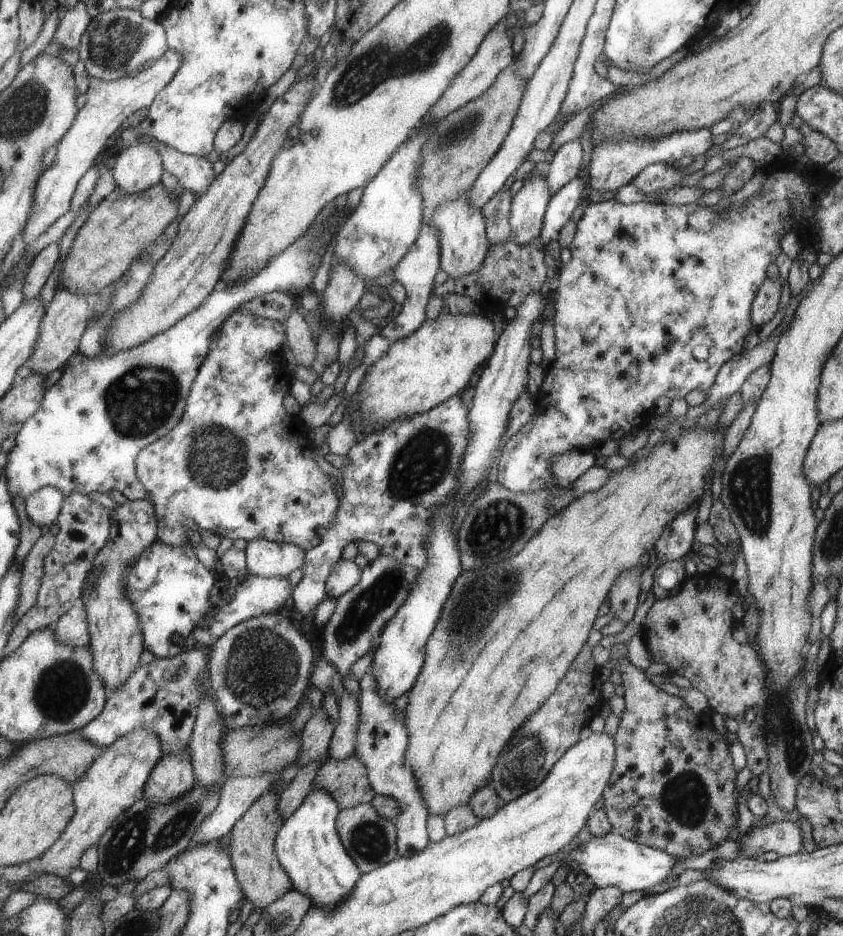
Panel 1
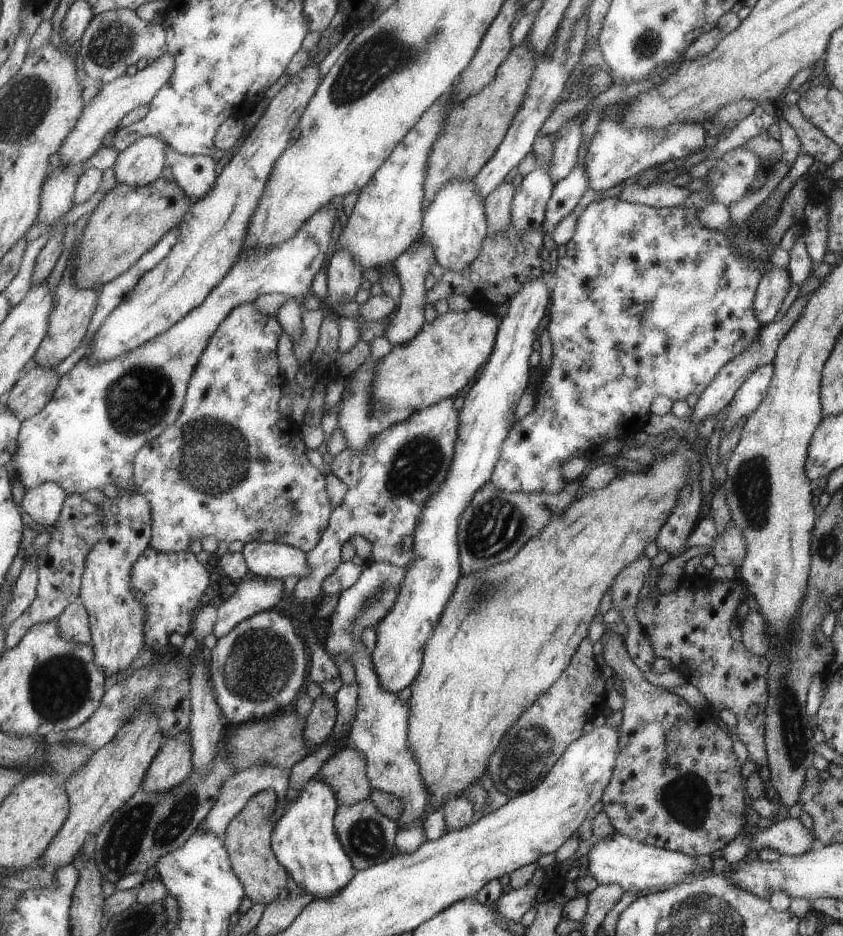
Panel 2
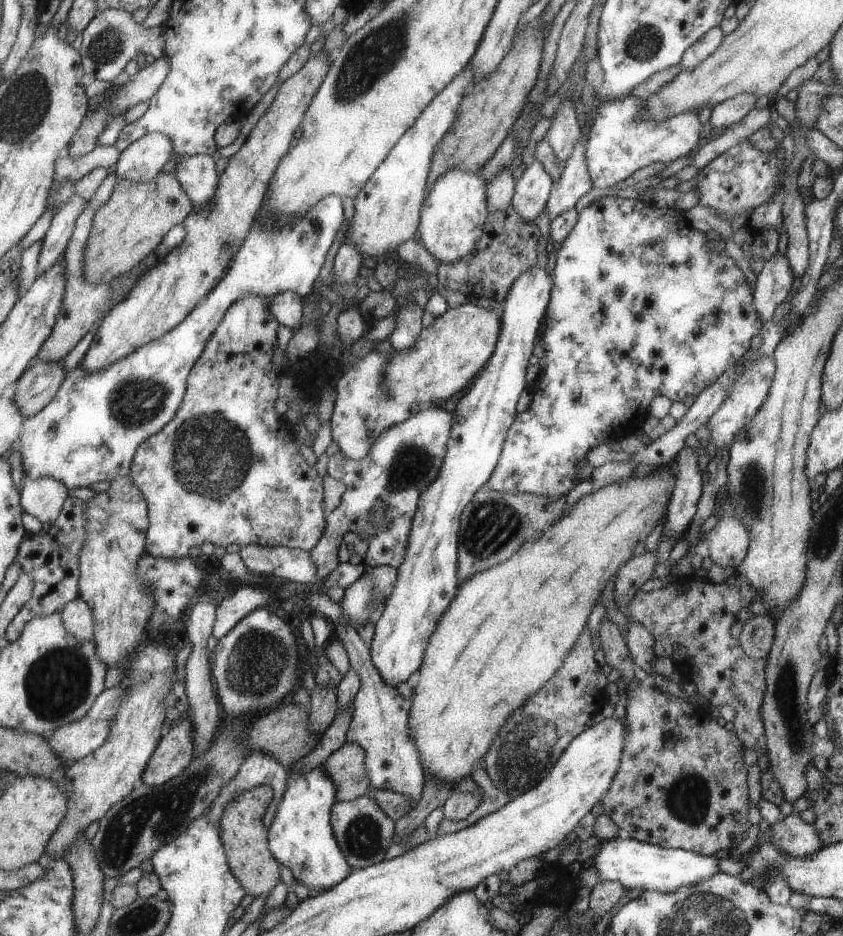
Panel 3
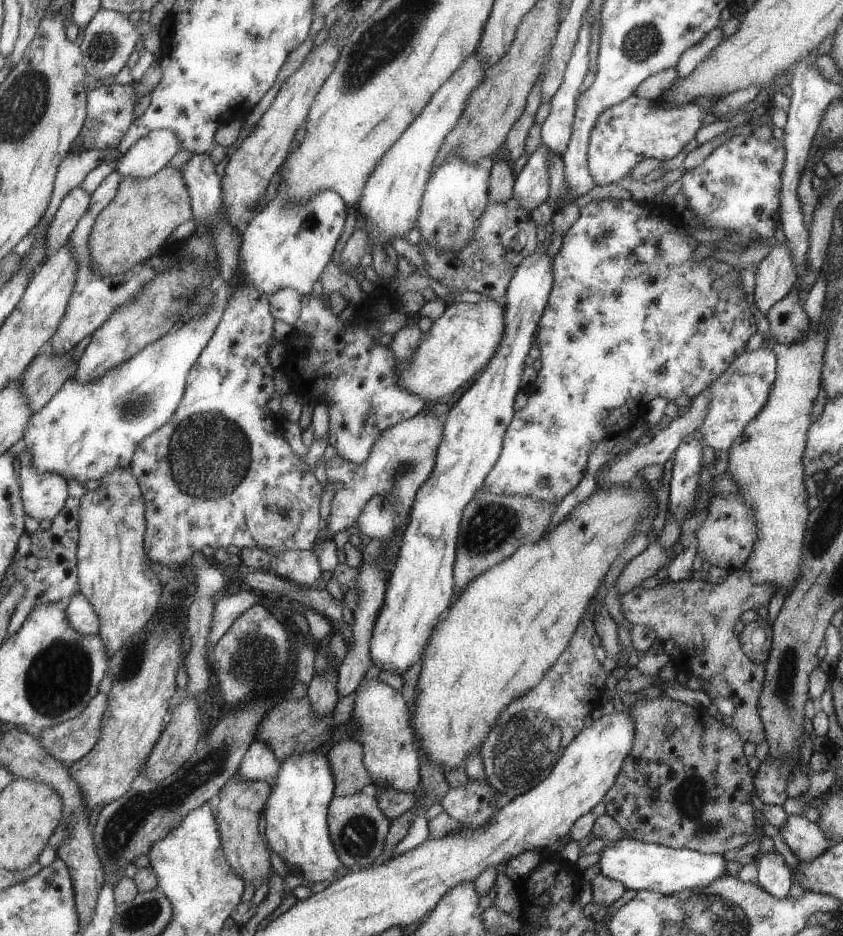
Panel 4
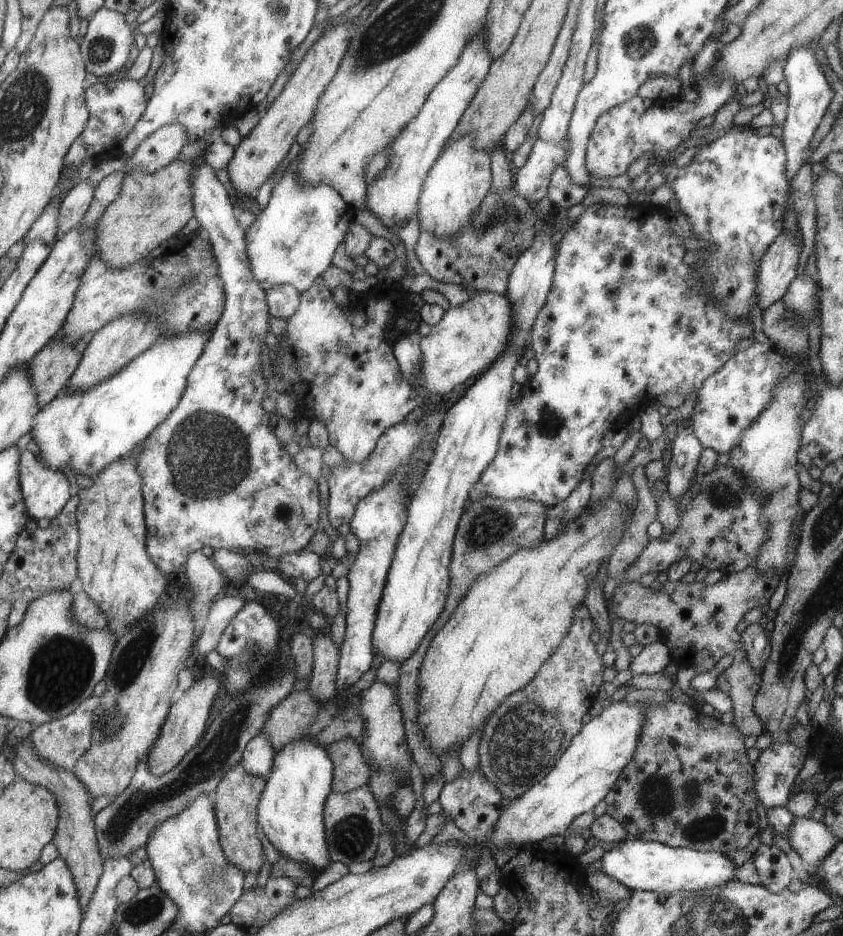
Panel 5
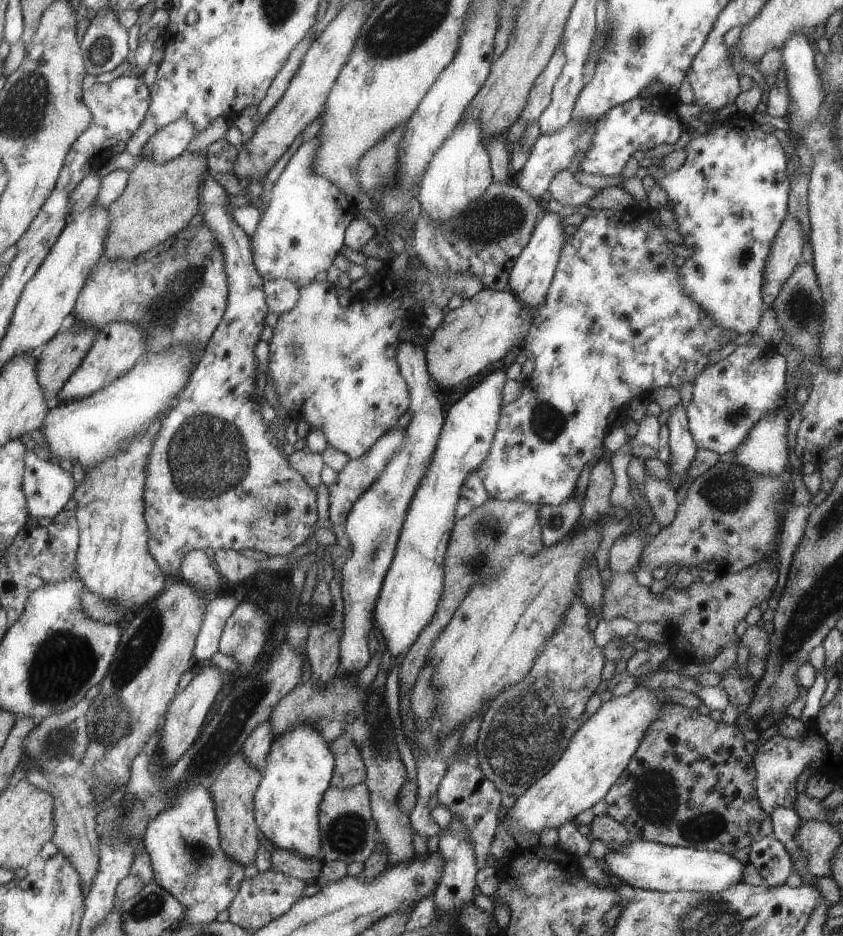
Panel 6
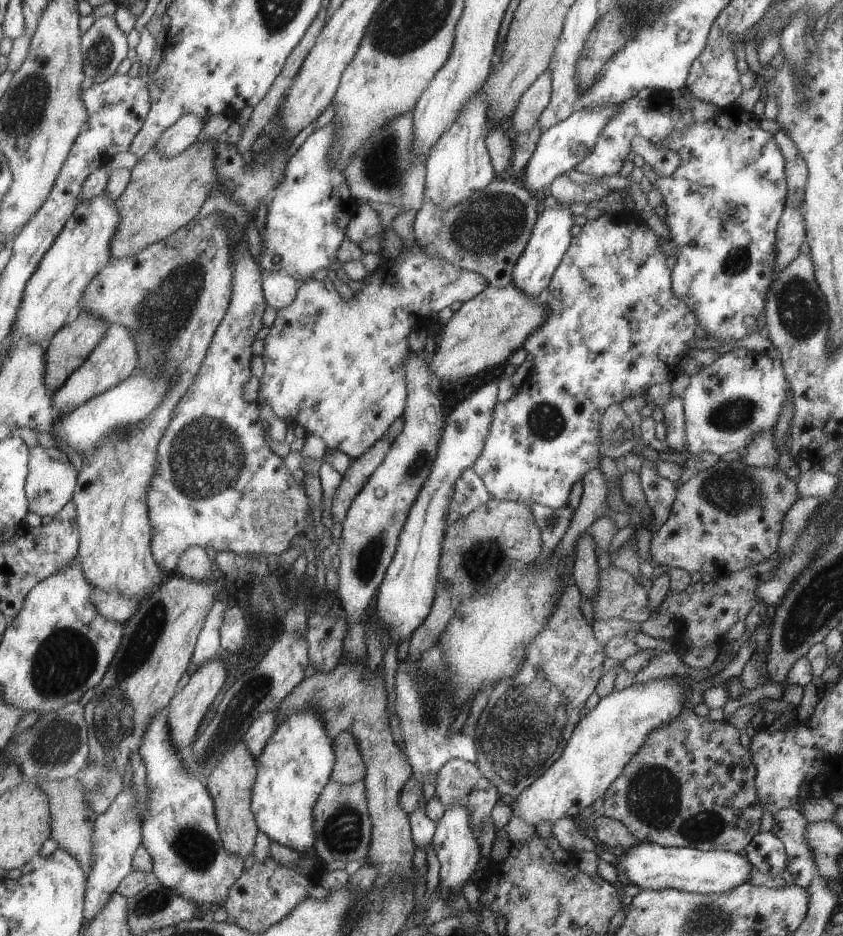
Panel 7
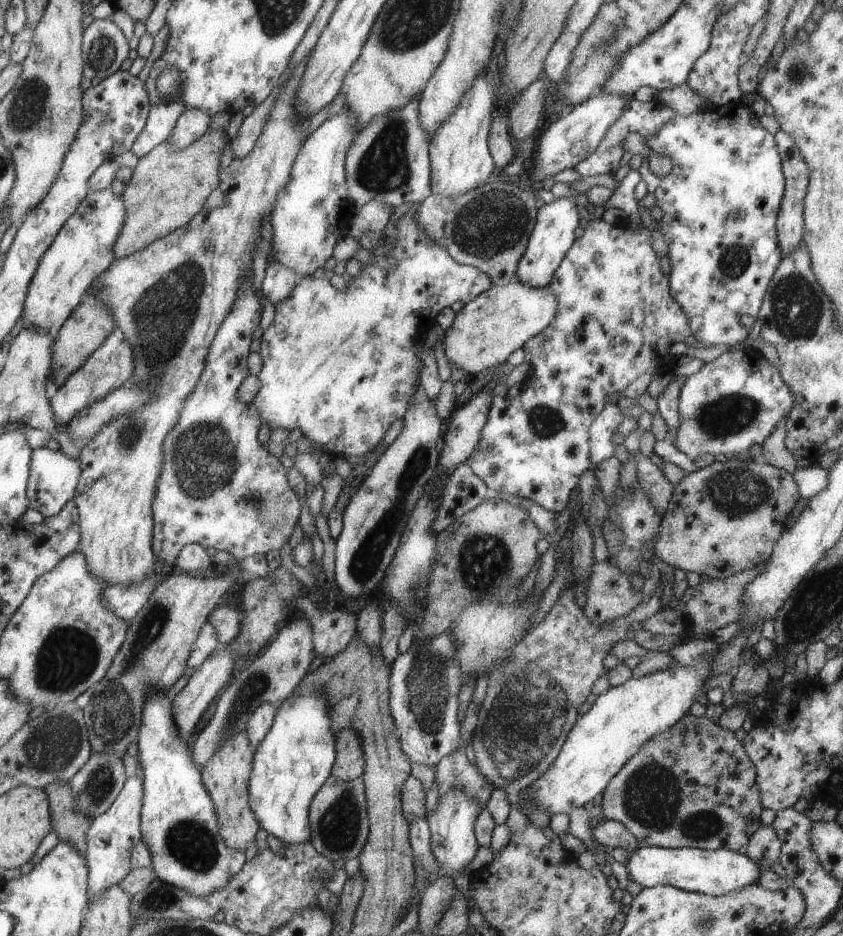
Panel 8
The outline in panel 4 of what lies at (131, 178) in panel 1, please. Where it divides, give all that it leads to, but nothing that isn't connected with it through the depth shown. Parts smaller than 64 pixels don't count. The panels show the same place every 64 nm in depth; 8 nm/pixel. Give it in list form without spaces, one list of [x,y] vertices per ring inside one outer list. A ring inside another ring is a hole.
[[[153,131],[121,155],[115,170],[123,177],[150,178],[166,167],[169,160],[179,152],[179,144],[174,131]]]

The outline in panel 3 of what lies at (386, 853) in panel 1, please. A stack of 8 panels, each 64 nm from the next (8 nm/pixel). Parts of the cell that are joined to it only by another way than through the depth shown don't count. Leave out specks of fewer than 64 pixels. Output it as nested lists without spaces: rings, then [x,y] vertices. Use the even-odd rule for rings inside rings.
[[[368,795],[355,801],[337,801],[331,810],[331,823],[336,842],[354,870],[386,860],[386,851],[394,844],[396,823]]]

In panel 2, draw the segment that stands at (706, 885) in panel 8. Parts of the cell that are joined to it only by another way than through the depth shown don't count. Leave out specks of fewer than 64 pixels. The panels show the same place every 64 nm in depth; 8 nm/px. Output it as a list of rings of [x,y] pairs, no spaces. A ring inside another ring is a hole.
[[[617,833],[596,842],[586,854],[586,860],[588,860],[588,876],[592,876],[593,882],[616,883],[625,891],[632,891],[632,893],[646,890],[646,888],[664,886],[664,884],[680,884],[689,876],[698,876],[699,873],[706,871],[693,855],[660,849]]]

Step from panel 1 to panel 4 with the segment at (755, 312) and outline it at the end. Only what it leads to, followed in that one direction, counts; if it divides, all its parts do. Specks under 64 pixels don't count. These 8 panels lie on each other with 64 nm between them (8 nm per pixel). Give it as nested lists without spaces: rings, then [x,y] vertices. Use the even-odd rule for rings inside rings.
[[[786,244],[773,250],[758,264],[755,272],[754,304],[764,316],[773,304],[780,302],[797,281],[798,270]]]

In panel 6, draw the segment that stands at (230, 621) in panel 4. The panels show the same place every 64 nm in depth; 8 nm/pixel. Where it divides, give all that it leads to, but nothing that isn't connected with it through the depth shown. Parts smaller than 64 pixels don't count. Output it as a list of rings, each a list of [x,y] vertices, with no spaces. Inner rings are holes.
[[[212,596],[208,599],[204,622],[201,632],[198,633],[197,646],[194,649],[194,658],[197,658],[201,665],[208,663],[209,658],[218,652],[226,621],[240,604],[236,598]]]

